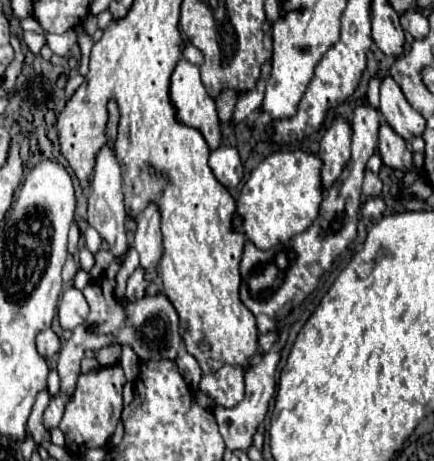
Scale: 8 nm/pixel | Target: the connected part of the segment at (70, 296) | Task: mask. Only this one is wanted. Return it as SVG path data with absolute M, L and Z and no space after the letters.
M69 288L63 292L59 306L57 306L57 316L59 316L59 324L63 330L75 330L79 324L85 322L89 314L89 306L87 300L83 298L81 290L77 288Z

